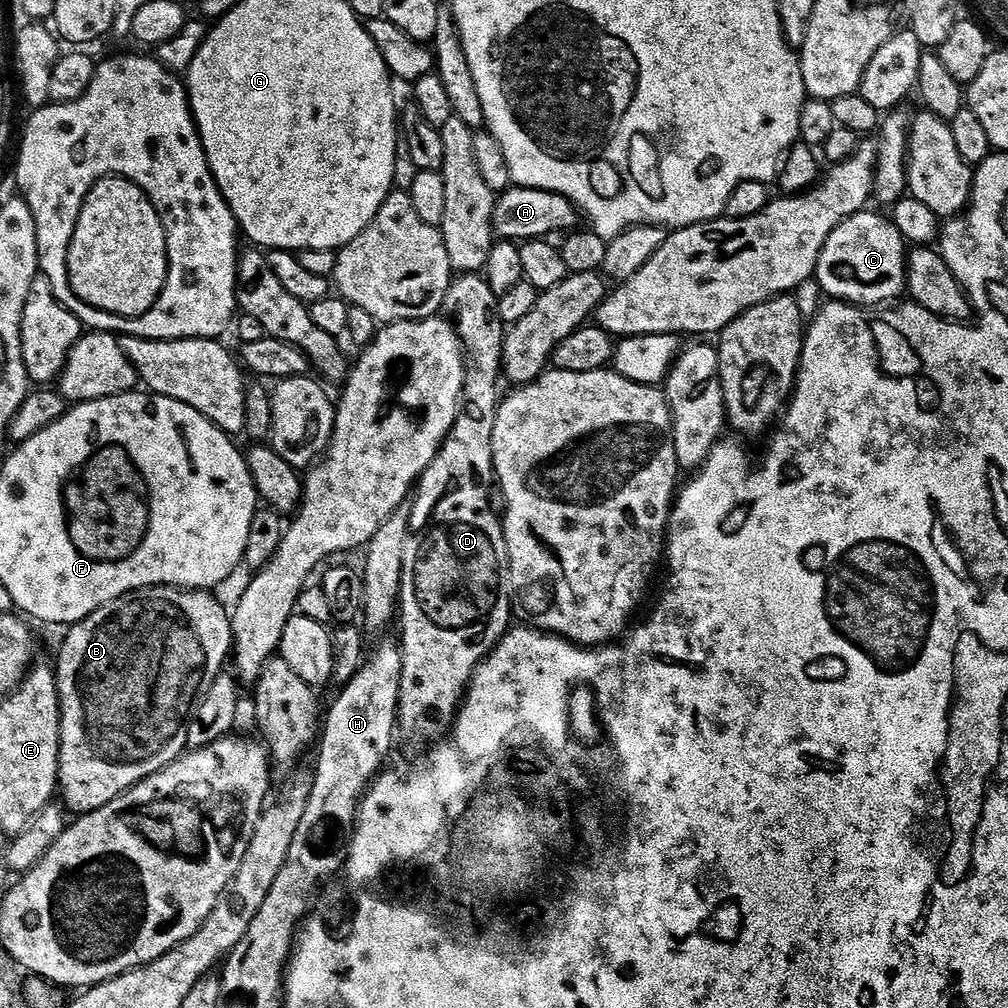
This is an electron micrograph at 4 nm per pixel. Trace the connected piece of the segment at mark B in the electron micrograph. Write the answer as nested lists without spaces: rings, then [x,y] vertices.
[[[161,586],[158,588],[139,588],[137,592],[110,602],[106,606],[94,610],[84,620],[80,620],[67,629],[68,637],[60,648],[60,661],[54,664],[56,685],[60,695],[60,778],[58,792],[76,814],[87,814],[106,806],[114,798],[118,798],[123,792],[133,788],[138,782],[142,782],[147,776],[152,776],[158,770],[162,770],[167,764],[173,764],[179,760],[188,748],[188,730],[185,725],[192,719],[196,711],[198,701],[202,693],[216,681],[221,671],[220,664],[229,663],[230,653],[234,648],[232,635],[232,622],[229,609],[224,609],[218,601],[212,597],[208,590],[195,588],[170,588]]]

